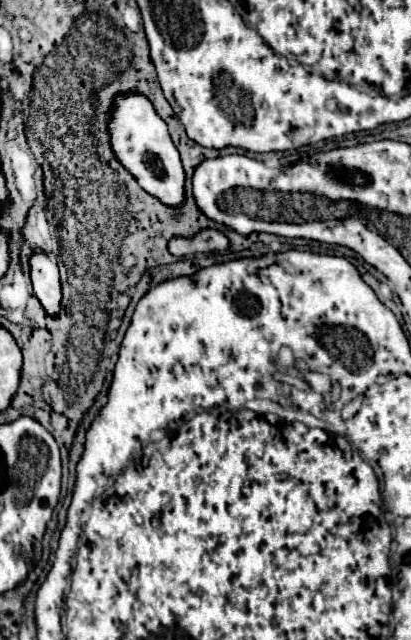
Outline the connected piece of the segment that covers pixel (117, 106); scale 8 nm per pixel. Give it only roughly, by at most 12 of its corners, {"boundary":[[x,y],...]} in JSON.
{"boundary":[[142,93],[110,107],[110,149],[136,183],[184,199],[166,123]]}

